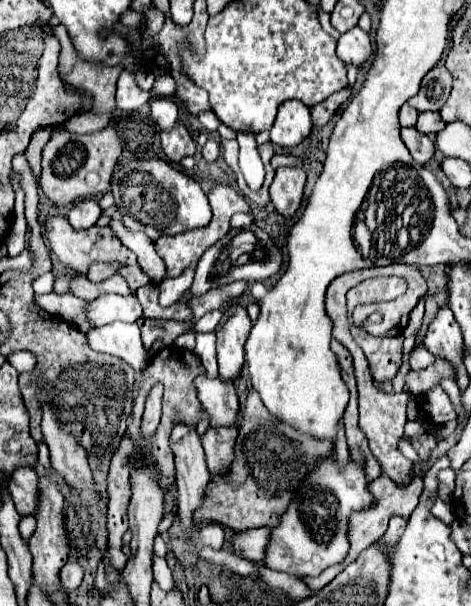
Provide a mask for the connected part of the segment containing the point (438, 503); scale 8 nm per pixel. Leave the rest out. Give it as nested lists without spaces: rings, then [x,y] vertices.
[[[435,496],[433,498],[433,506],[431,506],[431,512],[433,512],[433,516],[437,516],[437,518],[441,518],[443,522],[447,522],[447,524],[451,524],[453,520],[455,520],[455,514],[453,514],[453,510],[451,510],[451,506],[447,506],[439,496]]]

